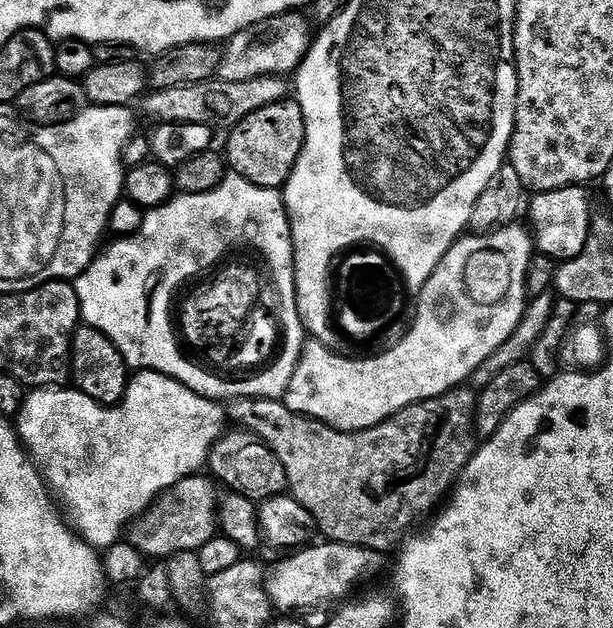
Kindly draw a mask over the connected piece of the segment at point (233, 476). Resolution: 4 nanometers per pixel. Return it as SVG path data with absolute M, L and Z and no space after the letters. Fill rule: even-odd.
M247 430L225 431L212 447L206 468L221 485L225 484L225 489L242 494L253 502L263 502L272 496L279 496L288 487L286 470L282 462L278 462L274 450L270 450L264 441Z

